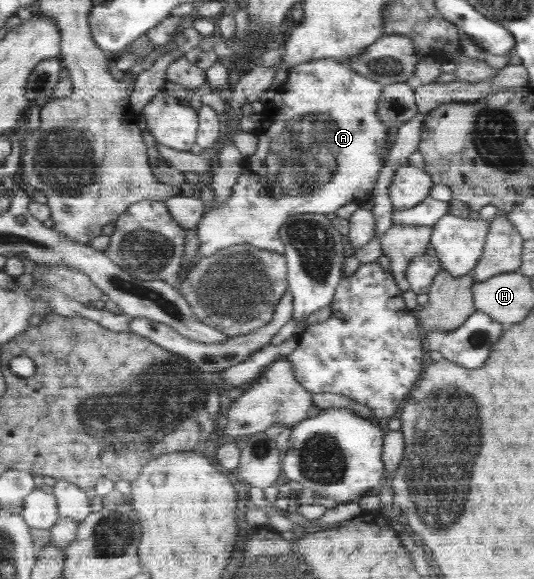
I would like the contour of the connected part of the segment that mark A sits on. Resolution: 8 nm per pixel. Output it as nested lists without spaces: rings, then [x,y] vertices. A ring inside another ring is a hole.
[[[326,58],[318,61],[310,61],[304,64],[298,64],[296,67],[289,69],[288,81],[281,89],[277,90],[274,99],[270,99],[263,110],[261,111],[261,122],[256,131],[253,133],[257,137],[257,150],[249,157],[250,164],[244,166],[244,171],[240,174],[237,182],[232,189],[232,195],[226,203],[220,203],[220,205],[213,203],[209,205],[209,208],[202,216],[202,219],[196,226],[196,237],[198,237],[198,255],[200,257],[210,257],[222,248],[229,248],[233,245],[240,245],[242,243],[257,246],[260,249],[268,249],[270,251],[276,251],[280,254],[284,254],[284,244],[280,239],[280,232],[282,224],[294,214],[305,213],[319,213],[328,214],[329,212],[335,212],[338,208],[349,204],[351,202],[358,203],[358,199],[364,199],[376,185],[376,179],[378,179],[378,171],[384,168],[384,153],[386,153],[386,145],[388,145],[388,126],[382,123],[378,119],[376,113],[376,105],[378,105],[378,99],[380,99],[380,93],[382,93],[383,86],[380,82],[373,81],[372,78],[364,77],[364,75],[355,73],[350,66],[342,64],[341,62],[334,61],[334,58]]]

